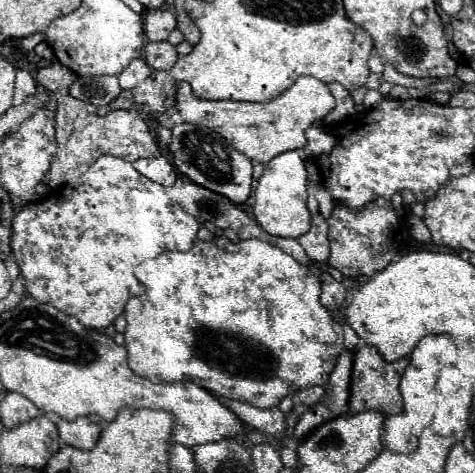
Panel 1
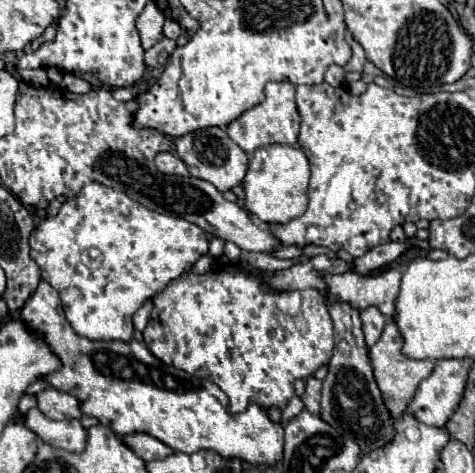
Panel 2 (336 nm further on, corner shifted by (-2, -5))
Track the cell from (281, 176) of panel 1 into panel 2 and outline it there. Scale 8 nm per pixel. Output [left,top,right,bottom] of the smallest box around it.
[244,144,310,226]

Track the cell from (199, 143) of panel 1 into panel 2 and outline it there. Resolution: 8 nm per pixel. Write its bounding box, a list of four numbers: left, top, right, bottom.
[174,126,248,192]

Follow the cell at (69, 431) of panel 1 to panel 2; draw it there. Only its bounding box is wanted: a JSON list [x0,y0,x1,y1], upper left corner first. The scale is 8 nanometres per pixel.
[24,408,88,452]

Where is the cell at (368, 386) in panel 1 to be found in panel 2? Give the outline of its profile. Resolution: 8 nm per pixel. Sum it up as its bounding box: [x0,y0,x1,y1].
[370,324,434,418]

